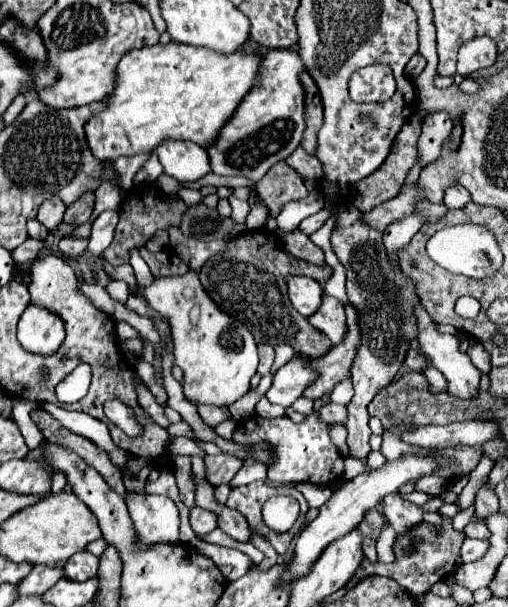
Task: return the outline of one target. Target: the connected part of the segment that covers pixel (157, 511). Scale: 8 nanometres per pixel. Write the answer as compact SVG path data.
M127 489L125 503L129 507L129 515L133 519L133 525L137 529L137 535L141 539L141 545L153 545L153 543L179 543L179 513L175 503L169 497L163 495L151 495L151 493L137 493Z

